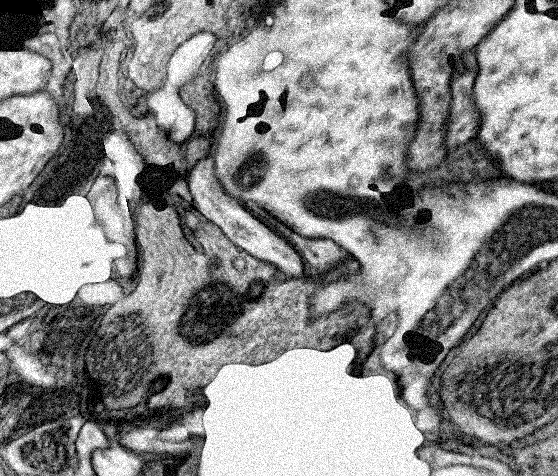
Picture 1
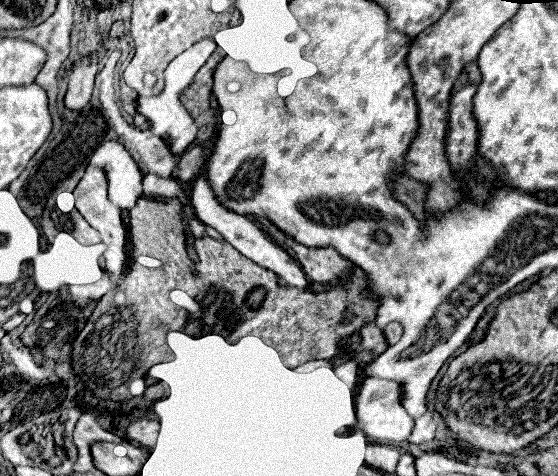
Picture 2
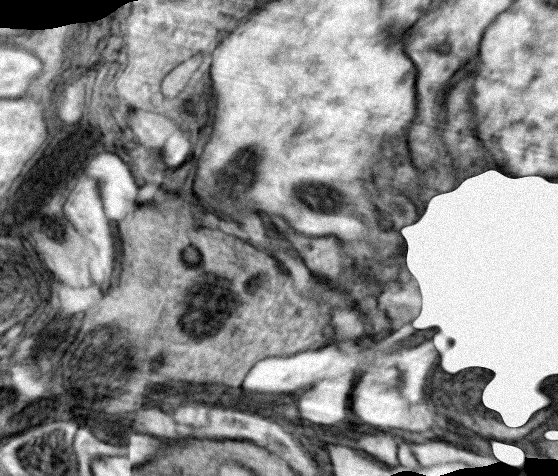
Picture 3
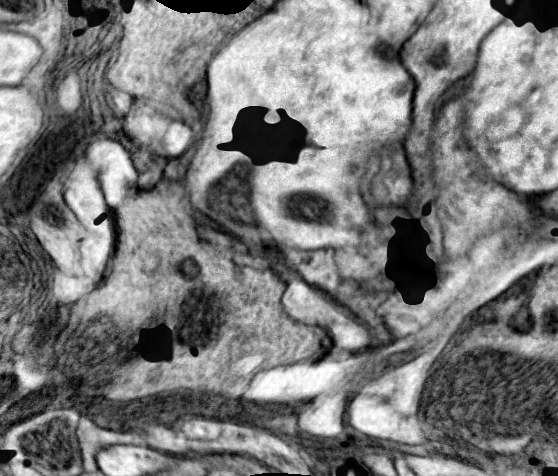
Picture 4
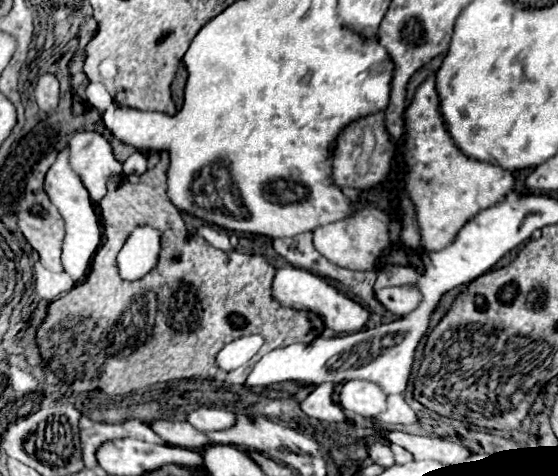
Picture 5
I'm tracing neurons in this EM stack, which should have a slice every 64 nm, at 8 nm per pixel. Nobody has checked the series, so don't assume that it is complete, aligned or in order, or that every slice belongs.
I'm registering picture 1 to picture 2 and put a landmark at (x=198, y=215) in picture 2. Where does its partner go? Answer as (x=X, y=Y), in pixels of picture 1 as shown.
(x=195, y=207)

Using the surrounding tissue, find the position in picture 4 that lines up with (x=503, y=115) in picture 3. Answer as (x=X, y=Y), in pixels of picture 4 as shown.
(x=501, y=127)

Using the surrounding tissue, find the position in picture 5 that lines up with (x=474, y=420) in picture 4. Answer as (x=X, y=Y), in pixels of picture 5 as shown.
(x=470, y=396)

